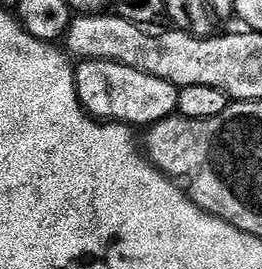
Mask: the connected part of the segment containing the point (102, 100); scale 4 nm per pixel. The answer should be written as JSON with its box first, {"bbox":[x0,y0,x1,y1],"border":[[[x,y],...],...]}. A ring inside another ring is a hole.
{"bbox":[74,60,182,127],"border":[[[83,60],[75,66],[74,72],[80,104],[96,119],[111,119],[133,127],[151,127],[157,121],[173,116],[182,96],[181,90],[166,79],[158,79],[146,71],[117,61]]]}

